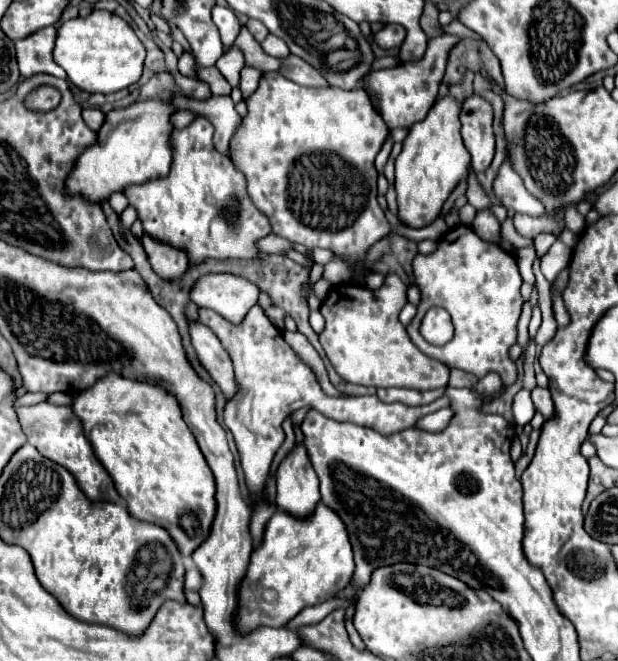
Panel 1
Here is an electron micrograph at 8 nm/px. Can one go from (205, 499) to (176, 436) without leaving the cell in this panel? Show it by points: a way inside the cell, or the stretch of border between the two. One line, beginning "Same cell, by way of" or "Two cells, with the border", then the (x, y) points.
Same cell, by way of (206, 496)

